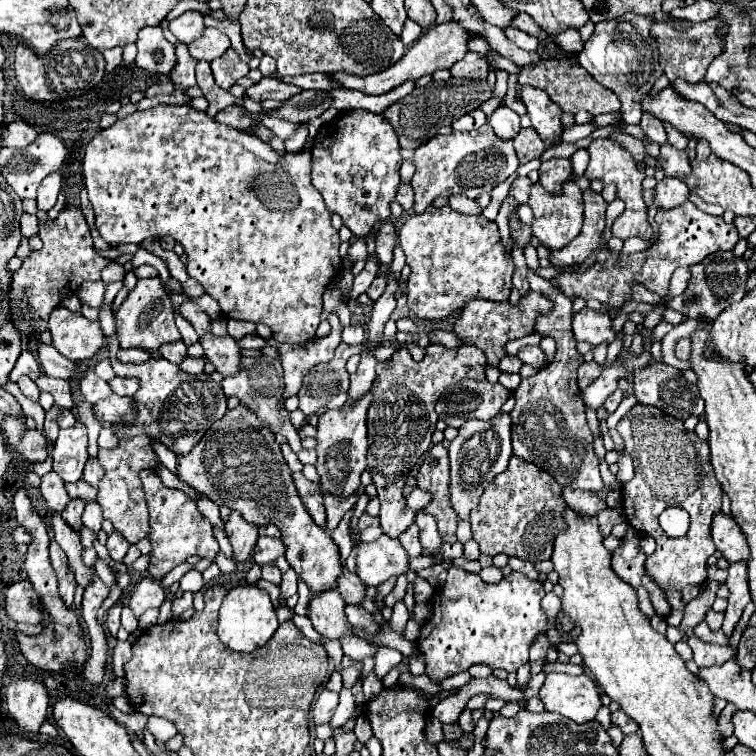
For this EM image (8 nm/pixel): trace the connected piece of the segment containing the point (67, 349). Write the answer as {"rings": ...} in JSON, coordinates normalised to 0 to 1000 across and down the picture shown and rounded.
{"rings":[[[83,403],[70,409],[65,438],[70,459],[94,478],[120,475],[136,459],[139,448],[128,425],[118,425],[107,414],[97,414]]]}

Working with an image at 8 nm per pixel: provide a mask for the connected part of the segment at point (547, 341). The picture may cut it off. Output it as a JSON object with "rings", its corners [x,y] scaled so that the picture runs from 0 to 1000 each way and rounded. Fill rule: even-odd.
{"rings":[[[718,446],[716,454],[713,454],[713,459],[716,459],[718,467],[721,467],[722,483],[728,481],[731,478],[735,466],[735,452],[731,451],[729,446]]]}

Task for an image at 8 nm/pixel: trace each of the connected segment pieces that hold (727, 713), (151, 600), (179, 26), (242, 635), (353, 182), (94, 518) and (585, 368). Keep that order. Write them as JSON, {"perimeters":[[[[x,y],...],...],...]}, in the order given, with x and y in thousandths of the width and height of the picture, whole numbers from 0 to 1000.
{"perimeters":[[[[962,933],[954,946],[951,946],[951,967],[956,970],[956,975],[967,975],[970,972],[970,959],[967,959],[967,948],[972,946],[972,933]]],[[[192,763],[176,782],[171,803],[176,806],[176,811],[184,816],[187,811],[200,806],[200,803],[213,803],[213,798],[218,795],[218,782],[213,776],[210,769]]],[[[247,15],[224,30],[224,41],[234,49],[237,57],[245,57],[245,60],[263,52],[269,38],[271,38],[269,20],[261,15]]],[[[319,774],[319,776],[306,779],[298,787],[295,800],[290,806],[287,840],[303,861],[332,864],[332,861],[343,858],[361,843],[366,829],[369,829],[369,821],[366,821],[364,803],[358,800],[358,792],[356,792],[353,782],[348,782],[343,776],[332,776],[332,774]]],[[[480,144],[459,147],[425,168],[411,202],[411,242],[427,258],[435,282],[448,284],[470,313],[488,313],[499,295],[512,292],[515,269],[530,242],[528,218],[533,210],[520,168],[504,152]]],[[[128,663],[118,665],[118,668],[112,671],[112,679],[110,679],[110,694],[118,697],[120,702],[126,702],[128,706],[131,705],[131,700],[134,700],[134,689],[136,689],[136,684],[134,684],[134,676],[131,676]]],[[[787,478],[771,480],[771,483],[766,485],[766,491],[763,491],[763,509],[766,509],[769,515],[774,515],[776,509],[782,509],[782,507],[795,496],[795,491],[798,491],[798,485],[790,483]]]]}

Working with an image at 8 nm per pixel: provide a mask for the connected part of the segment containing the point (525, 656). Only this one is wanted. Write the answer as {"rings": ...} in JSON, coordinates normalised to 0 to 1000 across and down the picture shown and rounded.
{"rings":[[[594,750],[586,776],[581,776],[570,790],[570,821],[557,829],[557,840],[552,845],[552,858],[562,869],[562,893],[567,893],[573,903],[583,903],[589,896],[618,888],[623,880],[631,877],[647,880],[649,885],[668,885],[671,890],[681,890],[689,880],[700,874],[700,856],[705,845],[716,837],[724,837],[726,832],[724,813],[716,806],[718,787],[718,771],[702,769],[692,758],[679,755],[663,771],[644,774],[636,769],[634,761],[615,758],[604,750]]]}

